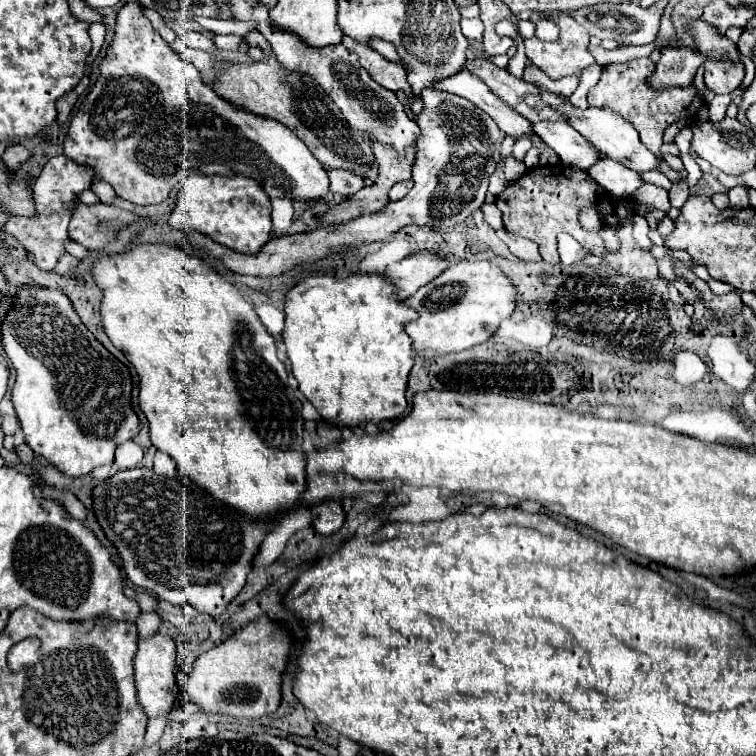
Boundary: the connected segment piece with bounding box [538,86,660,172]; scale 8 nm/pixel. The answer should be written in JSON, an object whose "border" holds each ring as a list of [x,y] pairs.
{"border":[[[538,86],[542,92],[542,100],[548,102],[548,106],[556,106],[556,110],[560,110],[560,114],[564,114],[564,118],[568,118],[568,124],[578,130],[586,140],[590,140],[598,150],[602,150],[608,158],[622,162],[624,166],[628,166],[634,172],[646,172],[646,170],[658,170],[660,168],[660,160],[646,150],[646,146],[640,142],[638,132],[634,130],[634,126],[628,122],[628,126],[624,126],[624,118],[608,108],[586,108],[580,110],[576,106],[572,106],[570,102],[566,102],[562,96],[558,94],[550,94],[548,90],[544,90],[542,86]]]}

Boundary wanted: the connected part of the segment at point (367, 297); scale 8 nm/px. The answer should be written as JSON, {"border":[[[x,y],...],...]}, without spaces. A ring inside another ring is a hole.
{"border":[[[350,274],[348,278],[334,278],[334,276],[310,276],[308,282],[302,280],[296,284],[286,295],[284,314],[286,314],[286,326],[282,332],[282,342],[288,350],[288,360],[292,364],[292,374],[298,380],[298,390],[312,402],[312,406],[318,410],[320,418],[334,426],[362,426],[366,422],[380,424],[382,420],[396,420],[406,410],[406,384],[408,384],[408,372],[412,370],[412,338],[406,334],[404,326],[408,322],[414,322],[418,318],[416,310],[412,310],[408,304],[404,304],[402,298],[396,296],[398,286],[382,276],[382,274]]]}

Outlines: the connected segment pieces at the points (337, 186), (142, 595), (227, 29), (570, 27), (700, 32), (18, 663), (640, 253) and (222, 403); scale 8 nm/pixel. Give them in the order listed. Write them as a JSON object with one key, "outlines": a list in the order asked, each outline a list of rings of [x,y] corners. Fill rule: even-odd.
{"outlines":[[[[326,166],[326,172],[330,178],[330,190],[336,194],[350,196],[350,194],[356,194],[364,186],[364,180],[358,174],[352,174],[350,170],[336,170],[336,168]]],[[[126,588],[124,592],[126,592],[126,596],[128,596],[128,598],[134,598],[134,600],[138,602],[138,606],[140,606],[140,610],[142,610],[142,612],[154,612],[154,610],[158,608],[158,602],[156,602],[150,594],[146,594],[146,592],[142,592],[142,590]]],[[[212,18],[212,29],[210,31],[217,32],[222,35],[238,34],[244,36],[248,30],[252,30],[252,26],[248,22],[240,22],[240,20],[219,20]]],[[[532,12],[530,16],[530,22],[536,26],[538,20],[550,20],[554,22],[560,29],[560,36],[556,42],[542,42],[538,40],[536,36],[532,40],[524,40],[524,46],[526,46],[526,56],[530,58],[530,62],[534,62],[542,72],[546,72],[552,80],[558,80],[562,76],[572,76],[572,74],[580,77],[583,70],[589,67],[592,63],[595,63],[595,58],[590,54],[590,34],[587,30],[578,24],[572,16],[546,16],[542,12]]],[[[698,20],[690,30],[696,38],[696,48],[708,58],[732,58],[732,60],[740,58],[736,46],[726,36],[720,36],[710,24]]],[[[24,640],[24,642],[18,642],[12,646],[12,652],[8,652],[8,666],[12,670],[20,670],[22,666],[26,666],[26,660],[30,656],[34,656],[38,652],[38,640]]],[[[562,164],[556,166],[542,166],[526,172],[520,180],[508,184],[498,196],[496,196],[496,206],[502,210],[504,218],[504,228],[510,232],[518,232],[520,236],[530,238],[532,242],[538,244],[540,256],[556,264],[560,262],[558,250],[556,250],[556,236],[560,232],[568,232],[574,236],[584,248],[588,248],[594,256],[600,256],[604,262],[612,264],[620,274],[628,274],[630,278],[636,280],[652,280],[654,278],[654,258],[650,252],[642,248],[632,248],[634,243],[633,226],[630,224],[632,212],[632,200],[628,198],[612,198],[608,194],[596,194],[598,184],[592,180],[592,176],[584,170],[574,170],[566,168]],[[584,206],[594,206],[602,212],[602,222],[608,228],[614,228],[614,232],[620,238],[620,250],[610,254],[604,250],[604,242],[598,232],[586,232],[578,224],[578,212]]],[[[134,244],[130,250],[122,254],[100,254],[100,258],[90,266],[92,278],[96,280],[98,288],[102,290],[102,302],[100,302],[100,318],[106,336],[110,342],[128,358],[128,362],[136,368],[136,374],[140,378],[138,384],[138,406],[148,418],[150,426],[150,440],[152,444],[172,456],[178,464],[178,472],[182,476],[192,478],[200,488],[208,490],[218,500],[226,502],[228,506],[236,506],[246,516],[252,516],[254,520],[268,520],[274,512],[288,510],[294,506],[302,492],[306,490],[306,474],[304,474],[304,448],[302,448],[302,436],[304,436],[304,420],[302,420],[302,404],[294,396],[294,390],[288,384],[288,372],[286,366],[276,356],[276,340],[268,334],[264,324],[260,322],[258,314],[254,312],[254,306],[242,298],[238,288],[224,280],[206,260],[196,254],[186,252],[180,246],[168,246],[168,244]]]]}

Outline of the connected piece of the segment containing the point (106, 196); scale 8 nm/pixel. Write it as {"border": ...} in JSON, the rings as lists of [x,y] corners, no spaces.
{"border":[[[98,178],[92,180],[92,190],[94,190],[96,196],[100,198],[100,202],[104,202],[104,204],[110,204],[110,202],[114,200],[114,196],[116,196],[116,192],[112,190],[112,186],[108,186],[106,182],[102,182],[102,180],[98,180]]]}

